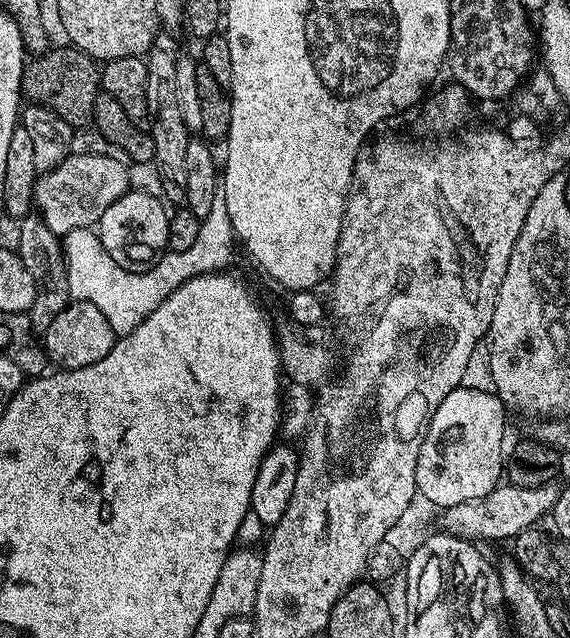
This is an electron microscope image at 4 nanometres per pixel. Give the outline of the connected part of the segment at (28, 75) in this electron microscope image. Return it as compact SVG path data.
M63 44L60 50L48 49L31 61L23 67L22 97L28 103L48 106L73 128L90 127L95 101L101 92L101 70L96 59L70 44Z

